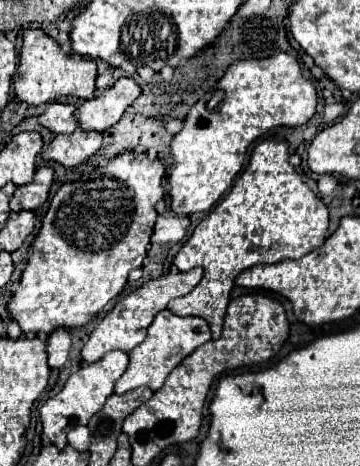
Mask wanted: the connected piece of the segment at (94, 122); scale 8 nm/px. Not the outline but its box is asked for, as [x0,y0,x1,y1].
[74,77,142,131]

